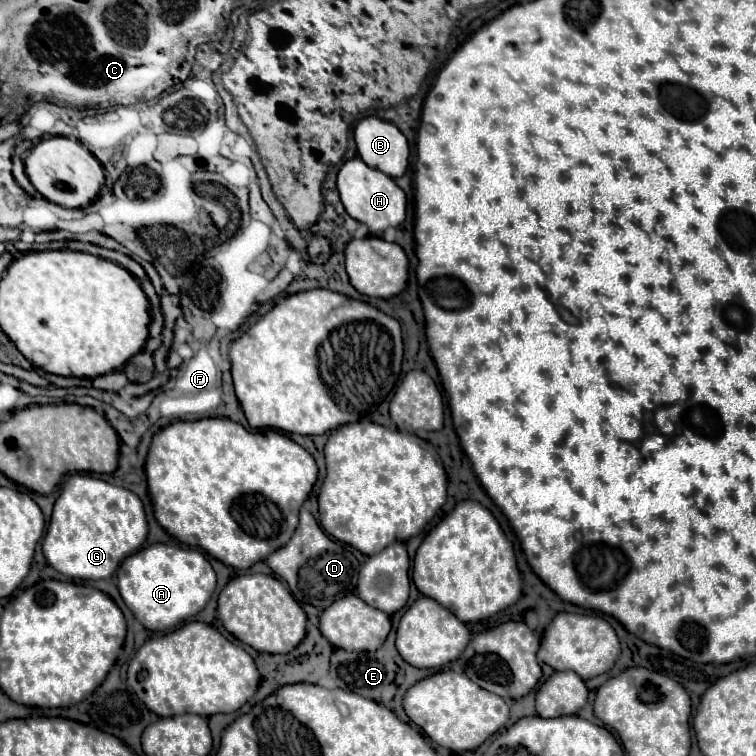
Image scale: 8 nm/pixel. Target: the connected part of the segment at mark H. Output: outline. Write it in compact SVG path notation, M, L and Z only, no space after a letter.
M360 157L348 159L340 167L336 187L338 187L338 195L340 195L340 201L346 209L346 213L352 219L366 225L370 235L374 235L374 237L382 237L382 233L388 227L398 227L406 217L406 195L404 195L404 191L394 183L392 177L380 173L378 169L368 167Z

